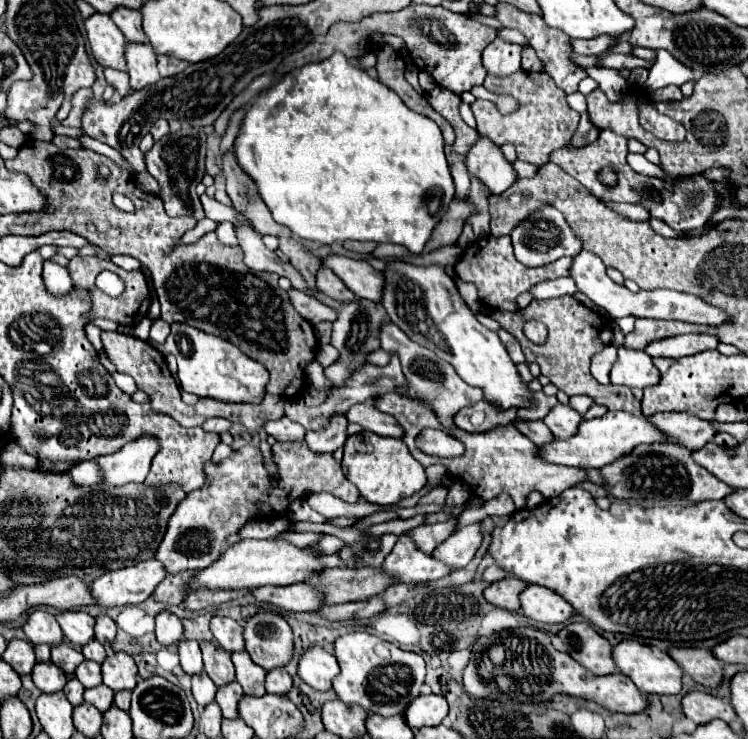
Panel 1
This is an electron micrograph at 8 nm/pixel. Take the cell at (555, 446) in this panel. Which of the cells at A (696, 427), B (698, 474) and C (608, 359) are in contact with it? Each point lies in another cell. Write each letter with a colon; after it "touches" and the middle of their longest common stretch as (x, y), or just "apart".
A: touches (659, 428)
B: touches (633, 450)
C: apart

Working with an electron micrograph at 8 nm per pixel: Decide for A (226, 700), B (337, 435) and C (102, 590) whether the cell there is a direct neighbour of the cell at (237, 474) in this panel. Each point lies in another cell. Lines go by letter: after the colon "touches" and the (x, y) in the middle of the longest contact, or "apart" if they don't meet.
A: apart
B: touches (315, 451)
C: touches (161, 564)

